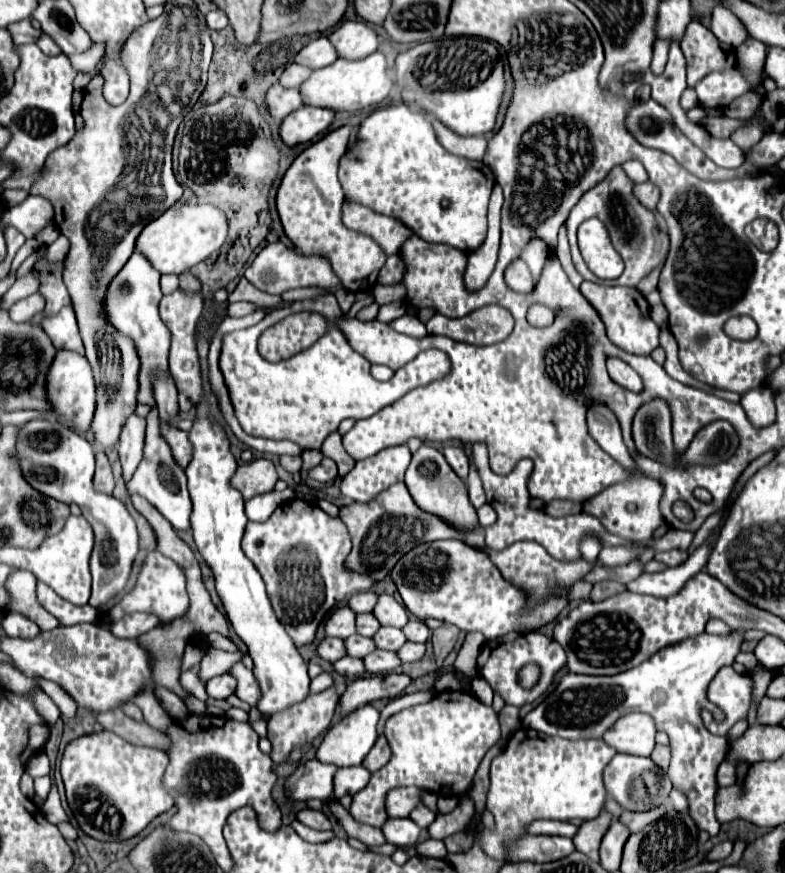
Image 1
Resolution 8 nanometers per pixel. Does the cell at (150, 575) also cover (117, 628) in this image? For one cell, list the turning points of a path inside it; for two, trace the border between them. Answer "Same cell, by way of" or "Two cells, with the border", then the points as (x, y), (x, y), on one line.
Two cells, with the border (109, 625), (132, 612), (145, 612), (156, 615), (160, 619), (160, 624)

